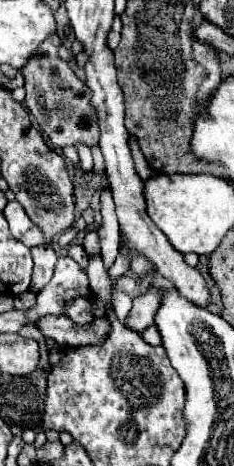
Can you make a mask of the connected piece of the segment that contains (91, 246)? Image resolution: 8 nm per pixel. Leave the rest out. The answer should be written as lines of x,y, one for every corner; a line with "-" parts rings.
85,230
83,248
85,248
85,252
87,252
89,258
101,254
101,244
99,244
99,234
97,234
97,230

